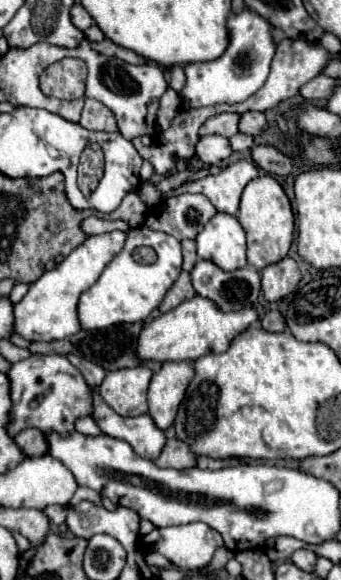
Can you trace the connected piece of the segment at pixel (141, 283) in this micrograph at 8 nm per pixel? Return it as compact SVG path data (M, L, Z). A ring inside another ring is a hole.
M139 226L127 232L127 242L121 254L117 254L99 280L81 294L79 298L79 320L83 330L101 330L113 324L131 324L145 320L155 308L159 308L167 290L173 286L181 272L181 244L177 238L151 230L147 226ZM139 246L153 246L157 252L155 264L139 264L133 260L133 250Z

